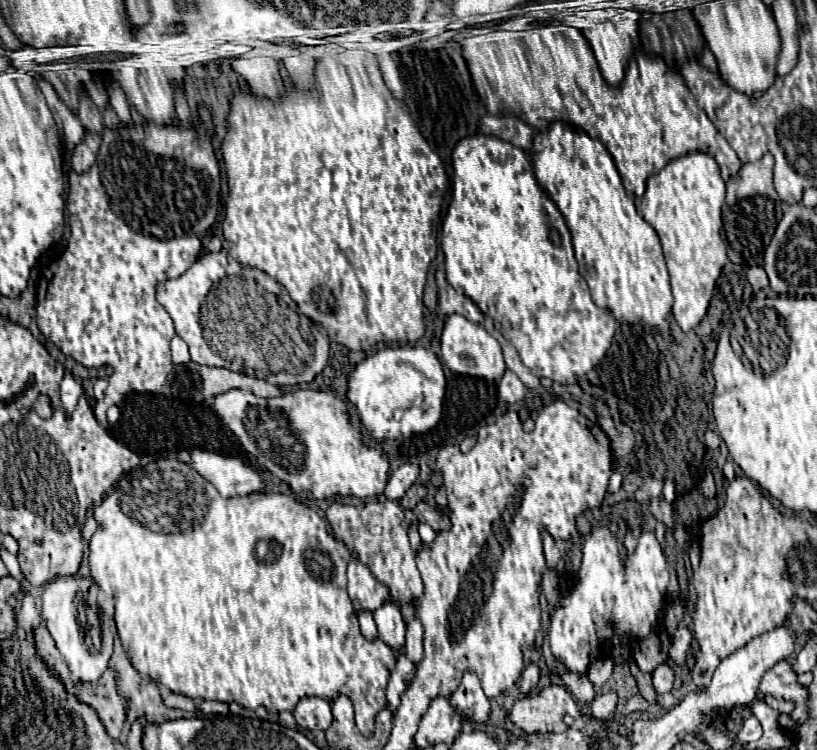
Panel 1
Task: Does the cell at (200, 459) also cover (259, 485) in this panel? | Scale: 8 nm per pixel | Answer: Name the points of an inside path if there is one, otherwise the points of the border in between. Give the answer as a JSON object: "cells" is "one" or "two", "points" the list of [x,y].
{"cells":"one","points":[[231,465]]}

